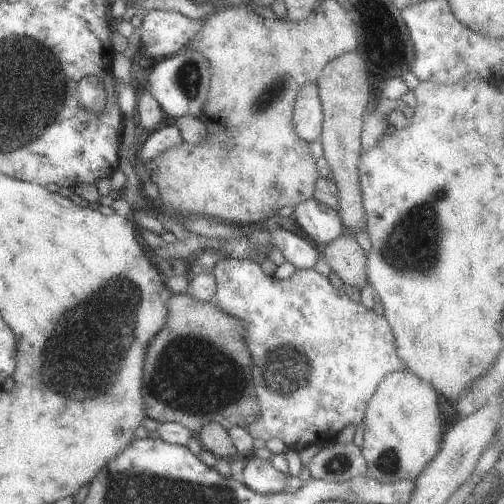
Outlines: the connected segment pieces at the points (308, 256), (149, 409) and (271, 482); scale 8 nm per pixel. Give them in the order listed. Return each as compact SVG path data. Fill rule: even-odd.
M281 226L270 234L270 239L270 244L278 248L296 269L314 269L316 260L322 257L318 246L312 246L302 236L289 232Z
M186 293L173 294L167 302L169 317L162 330L150 341L145 354L142 396L148 417L160 422L184 425L196 435L203 424L215 422L226 430L246 428L258 420L260 407L250 368L253 358L245 341L245 326L239 318L225 313L212 301L198 302Z
M251 456L246 459L246 467L240 478L242 484L257 493L279 493L286 488L288 474L282 473L270 461Z

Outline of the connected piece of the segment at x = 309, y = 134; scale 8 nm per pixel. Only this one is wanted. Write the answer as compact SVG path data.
M316 81L308 82L300 89L292 122L300 140L308 144L318 140L323 125L323 110Z

